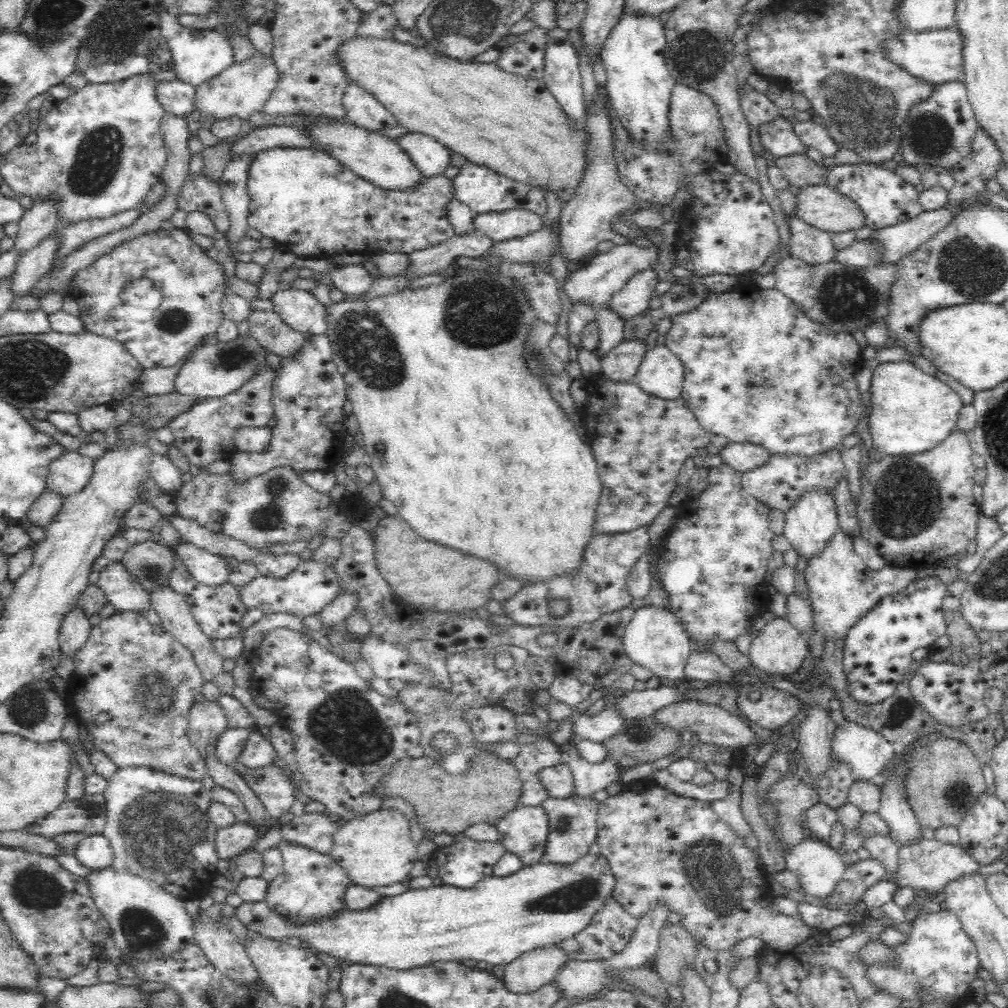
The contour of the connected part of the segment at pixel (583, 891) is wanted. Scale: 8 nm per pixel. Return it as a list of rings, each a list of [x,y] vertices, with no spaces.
[[[583,854],[572,864],[555,864],[545,860],[509,876],[490,876],[470,888],[456,886],[432,886],[426,890],[410,890],[380,900],[370,910],[346,910],[332,920],[320,924],[291,926],[285,918],[276,914],[265,900],[244,901],[235,908],[238,919],[246,928],[255,930],[265,938],[291,942],[304,941],[319,953],[329,954],[350,963],[374,963],[396,970],[408,970],[424,963],[439,960],[474,959],[492,966],[510,964],[521,954],[558,945],[561,941],[582,933],[592,922],[594,914],[606,907],[613,898],[616,878],[606,858],[599,854]]]

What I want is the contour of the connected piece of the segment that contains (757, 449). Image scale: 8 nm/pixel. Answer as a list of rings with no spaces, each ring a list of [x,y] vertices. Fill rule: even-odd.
[[[729,442],[720,450],[723,463],[732,466],[738,472],[752,471],[770,461],[771,455],[762,445],[738,444]]]

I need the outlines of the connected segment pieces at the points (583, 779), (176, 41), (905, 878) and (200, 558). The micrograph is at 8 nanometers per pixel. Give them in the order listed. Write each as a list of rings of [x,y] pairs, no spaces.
[[[570,742],[560,746],[560,751],[563,762],[571,768],[576,781],[574,795],[592,795],[617,781],[622,766],[616,757],[606,757],[602,762],[591,763],[580,757],[579,750]]]
[[[164,10],[160,14],[160,31],[171,48],[172,59],[176,65],[174,68],[176,77],[182,81],[198,87],[200,84],[212,80],[214,76],[224,72],[226,68],[230,68],[235,63],[232,45],[226,36],[226,30],[223,28],[214,30],[191,29],[182,26],[176,18]]]
[[[927,839],[910,846],[901,846],[897,859],[898,864],[896,864],[894,876],[890,876],[888,879],[885,874],[884,880],[894,882],[900,889],[910,887],[916,894],[926,892],[935,895],[942,892],[948,882],[954,882],[960,876],[976,873],[983,867],[959,843],[947,844],[936,839]]]
[[[181,541],[176,546],[176,553],[180,559],[184,560],[190,575],[207,587],[218,586],[228,581],[231,568],[236,562],[231,557],[212,554],[186,541]]]

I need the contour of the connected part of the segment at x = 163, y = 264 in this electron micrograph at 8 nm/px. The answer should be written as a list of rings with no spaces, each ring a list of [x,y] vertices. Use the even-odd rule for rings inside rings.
[[[170,227],[170,228],[157,228],[155,231],[147,232],[146,234],[136,235],[131,239],[126,239],[122,241],[120,244],[112,247],[108,252],[104,253],[101,257],[98,257],[94,260],[88,268],[84,270],[80,270],[78,274],[76,274],[76,279],[74,280],[74,286],[72,286],[70,296],[78,302],[78,314],[79,318],[84,322],[87,327],[87,331],[98,336],[104,336],[105,338],[110,338],[121,342],[121,344],[141,363],[141,366],[144,369],[148,368],[170,368],[170,366],[177,366],[190,354],[190,352],[194,353],[198,348],[202,347],[204,344],[204,340],[208,338],[208,336],[214,336],[217,333],[218,328],[220,328],[220,324],[225,319],[225,314],[221,309],[221,300],[225,295],[226,288],[226,278],[224,278],[224,269],[222,264],[215,262],[208,256],[204,248],[200,247],[200,245],[196,244],[190,236],[188,236],[189,231],[185,230],[182,227]],[[139,278],[149,278],[156,285],[156,288],[160,290],[162,298],[160,303],[160,308],[158,308],[158,318],[154,320],[144,320],[144,322],[130,322],[130,318],[128,318],[128,314],[124,312],[124,304],[122,304],[122,288],[124,288],[124,284],[128,282],[134,282],[134,280],[138,280]]]

